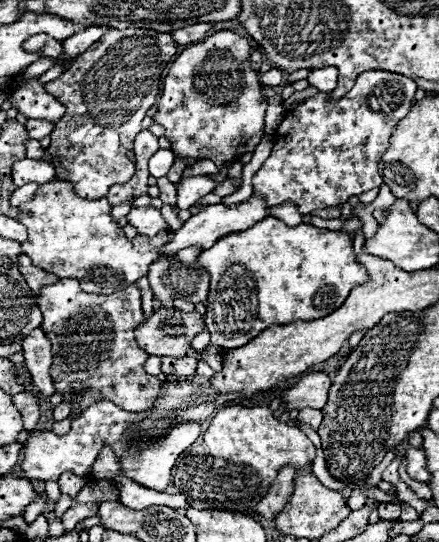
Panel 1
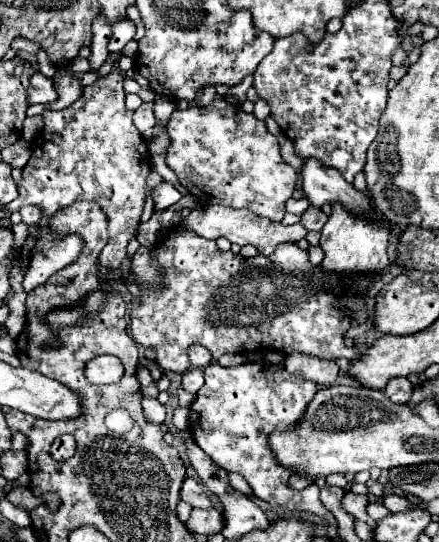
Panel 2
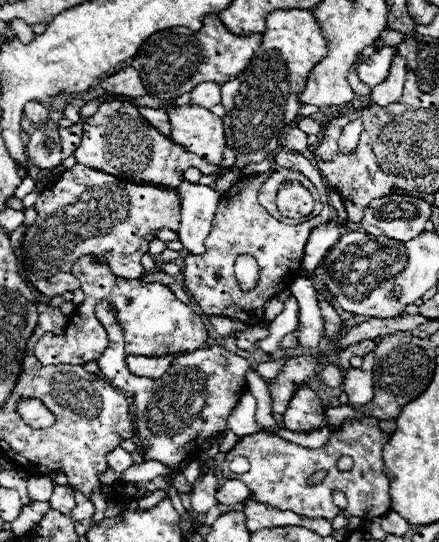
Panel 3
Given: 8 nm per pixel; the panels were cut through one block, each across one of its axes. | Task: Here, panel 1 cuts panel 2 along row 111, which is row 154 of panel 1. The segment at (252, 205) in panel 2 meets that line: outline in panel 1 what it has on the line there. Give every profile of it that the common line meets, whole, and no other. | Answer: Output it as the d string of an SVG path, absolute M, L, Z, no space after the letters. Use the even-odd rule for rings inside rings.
M220 30L208 36L202 42L188 46L170 66L170 72L164 80L162 98L158 102L158 112L154 120L166 128L166 138L172 142L172 152L176 156L186 156L190 164L200 158L208 158L222 166L224 162L236 162L242 154L254 150L264 136L264 112L266 98L262 96L262 84L258 82L258 72L250 62L252 48L246 38L232 30Z

